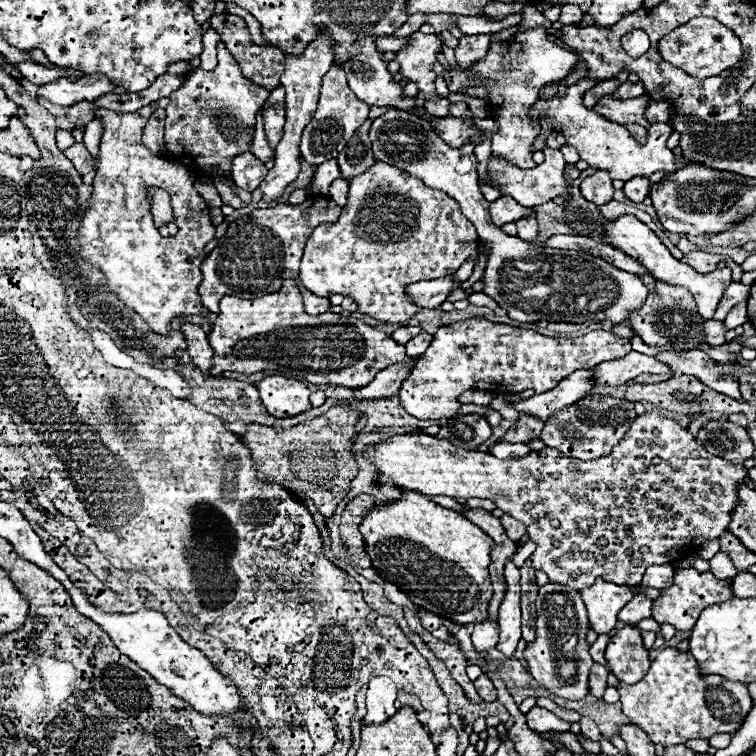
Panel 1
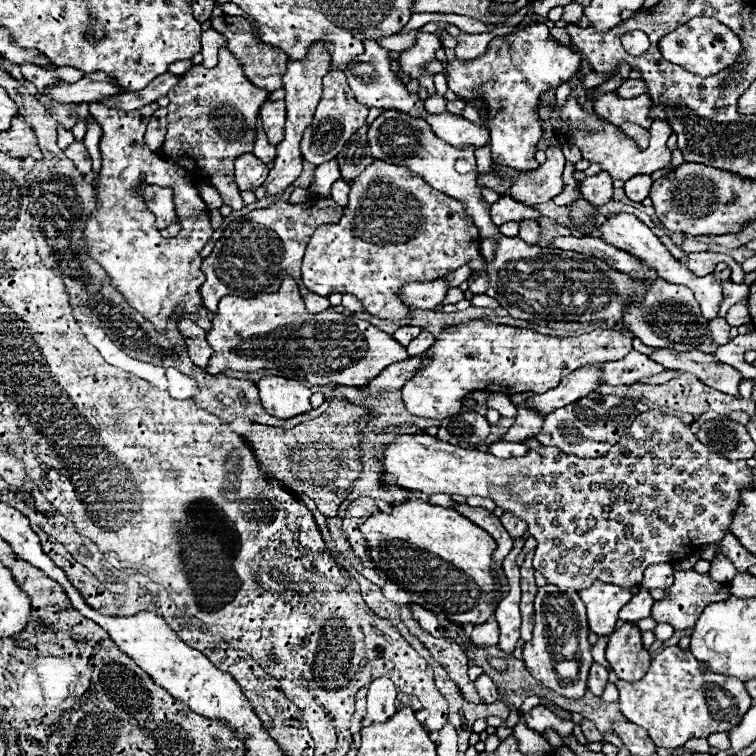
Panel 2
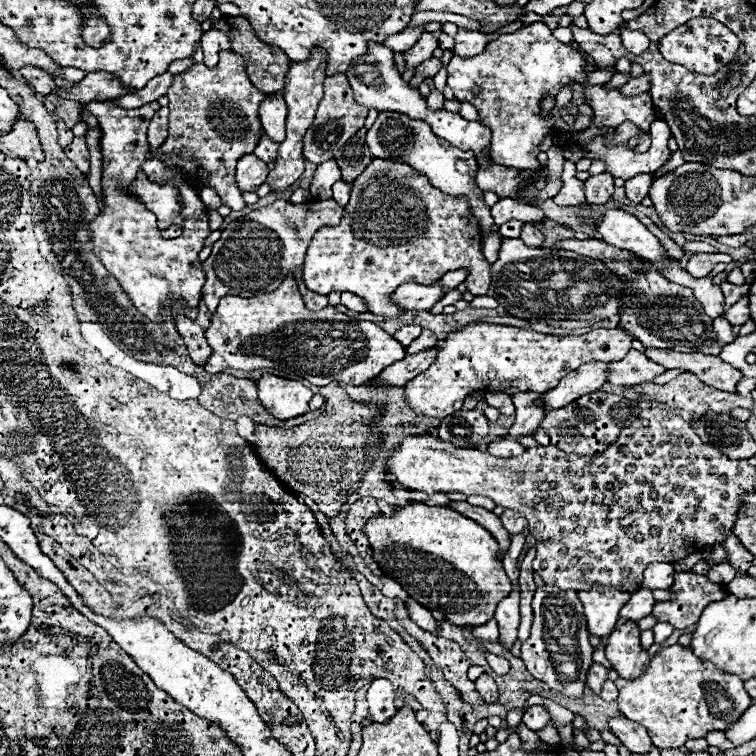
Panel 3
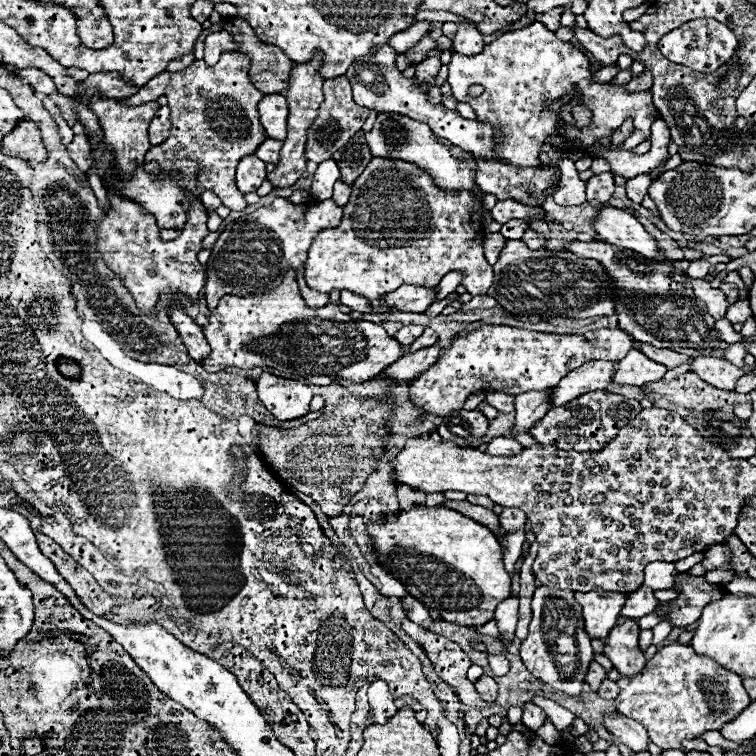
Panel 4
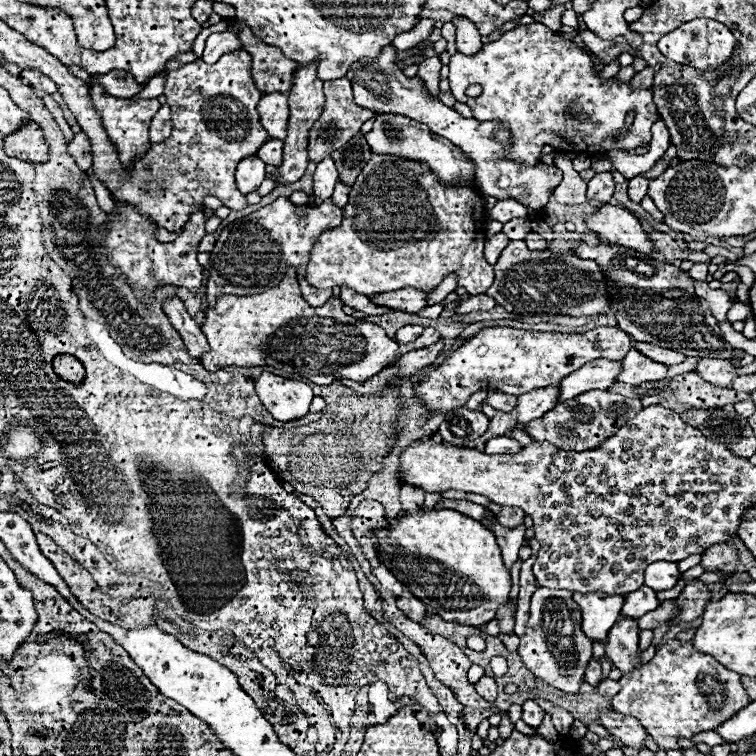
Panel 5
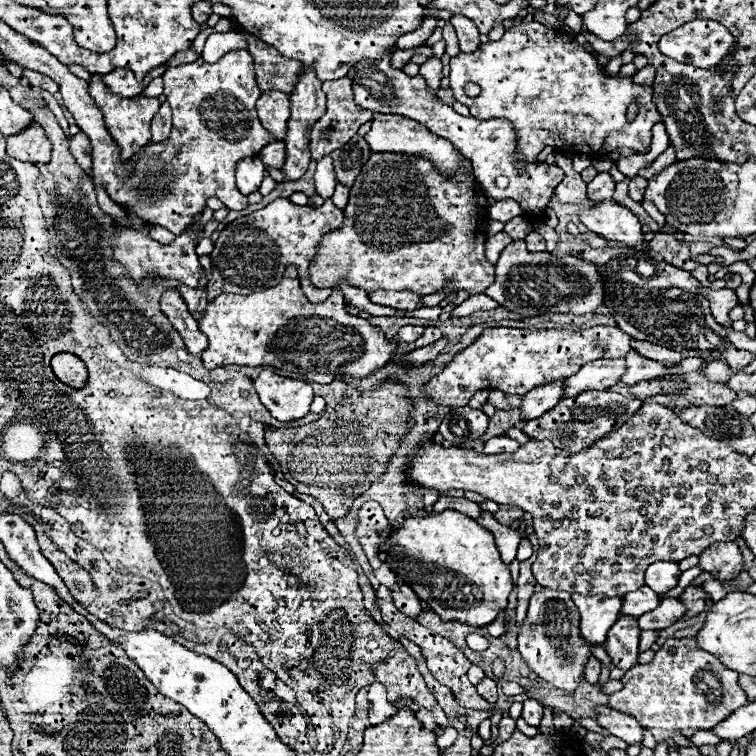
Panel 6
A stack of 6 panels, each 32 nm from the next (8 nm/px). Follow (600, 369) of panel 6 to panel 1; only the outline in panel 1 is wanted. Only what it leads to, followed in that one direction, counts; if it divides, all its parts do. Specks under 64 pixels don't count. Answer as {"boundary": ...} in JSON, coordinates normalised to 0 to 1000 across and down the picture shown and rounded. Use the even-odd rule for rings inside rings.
{"boundary":[[[762,489],[751,500],[746,500],[735,513],[706,521],[698,529],[677,532],[677,540],[690,548],[704,548],[714,558],[725,558],[735,542],[746,542],[746,537],[757,537],[783,516],[783,492],[780,489]]]}

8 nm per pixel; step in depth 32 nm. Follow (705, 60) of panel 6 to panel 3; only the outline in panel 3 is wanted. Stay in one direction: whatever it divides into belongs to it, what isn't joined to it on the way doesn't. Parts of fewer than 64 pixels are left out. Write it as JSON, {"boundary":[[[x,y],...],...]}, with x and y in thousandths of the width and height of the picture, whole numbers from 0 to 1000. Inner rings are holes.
{"boundary":[[[915,24],[907,32],[897,34],[894,40],[889,40],[886,45],[881,45],[873,56],[870,63],[876,69],[876,74],[884,82],[907,87],[910,93],[921,95],[921,98],[931,98],[931,101],[942,101],[947,98],[955,87],[966,85],[974,77],[974,69],[979,63],[979,53],[974,50],[974,45],[968,40],[963,40],[958,32],[952,32],[944,24]]]}

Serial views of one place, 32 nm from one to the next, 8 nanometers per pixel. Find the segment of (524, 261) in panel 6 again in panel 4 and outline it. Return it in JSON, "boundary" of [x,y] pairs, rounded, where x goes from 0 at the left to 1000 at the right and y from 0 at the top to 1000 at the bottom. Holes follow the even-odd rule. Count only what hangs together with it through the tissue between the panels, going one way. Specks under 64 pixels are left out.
{"boundary":[[[669,317],[659,347],[651,352],[653,373],[646,392],[688,421],[788,421],[812,415],[810,368],[783,341],[767,341],[749,331],[701,331],[690,317]]]}

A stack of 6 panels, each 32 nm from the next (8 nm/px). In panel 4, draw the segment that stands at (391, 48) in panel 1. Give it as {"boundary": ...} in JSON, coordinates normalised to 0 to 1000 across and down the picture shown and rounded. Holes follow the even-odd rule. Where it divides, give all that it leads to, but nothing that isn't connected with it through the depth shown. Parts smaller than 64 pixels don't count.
{"boundary":[[[553,29],[553,32],[548,32],[545,37],[540,37],[540,40],[529,42],[529,45],[521,45],[521,48],[513,53],[513,61],[519,61],[526,71],[532,71],[532,69],[542,66],[550,56],[556,56],[556,50],[558,50],[561,45],[566,45],[566,34],[569,34],[569,29]]]}

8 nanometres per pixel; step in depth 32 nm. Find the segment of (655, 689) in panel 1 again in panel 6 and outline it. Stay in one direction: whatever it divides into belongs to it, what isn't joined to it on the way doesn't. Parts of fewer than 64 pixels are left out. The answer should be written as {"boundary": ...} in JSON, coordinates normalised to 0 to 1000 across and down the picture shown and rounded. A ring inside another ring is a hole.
{"boundary":[[[918,844],[881,847],[862,876],[839,881],[820,902],[825,910],[807,921],[807,937],[839,947],[865,971],[870,984],[889,989],[894,989],[889,979],[892,971],[913,976],[923,966],[942,966],[942,960],[963,950],[968,939],[989,931],[984,913],[976,907],[976,892],[963,886],[942,865],[931,865]]]}

